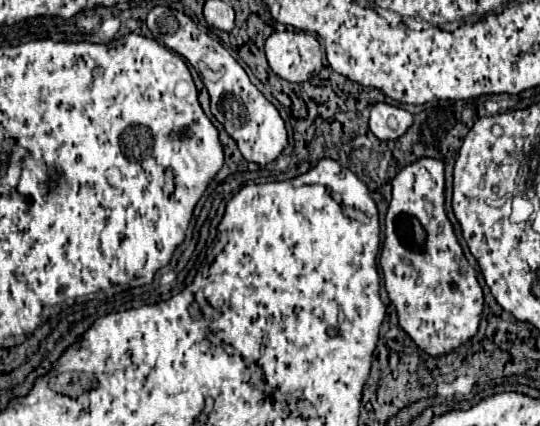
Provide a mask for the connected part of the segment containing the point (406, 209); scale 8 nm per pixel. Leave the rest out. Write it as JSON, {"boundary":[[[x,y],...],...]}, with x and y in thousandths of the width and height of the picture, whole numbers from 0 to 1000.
{"boundary":[[[776,371],[746,390],[724,423],[724,437],[724,479],[713,507],[713,568],[706,587],[713,681],[735,728],[739,765],[772,817],[806,840],[824,836],[883,784],[894,737],[894,681],[883,662],[883,638],[857,601],[839,526],[824,502],[824,385],[809,371]]]}

